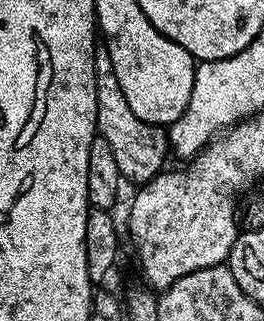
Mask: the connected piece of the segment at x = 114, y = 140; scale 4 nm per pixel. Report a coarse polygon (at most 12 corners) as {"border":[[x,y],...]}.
{"border":[[97,43],[96,130],[125,181],[165,171],[168,133],[130,110],[108,46]]}

